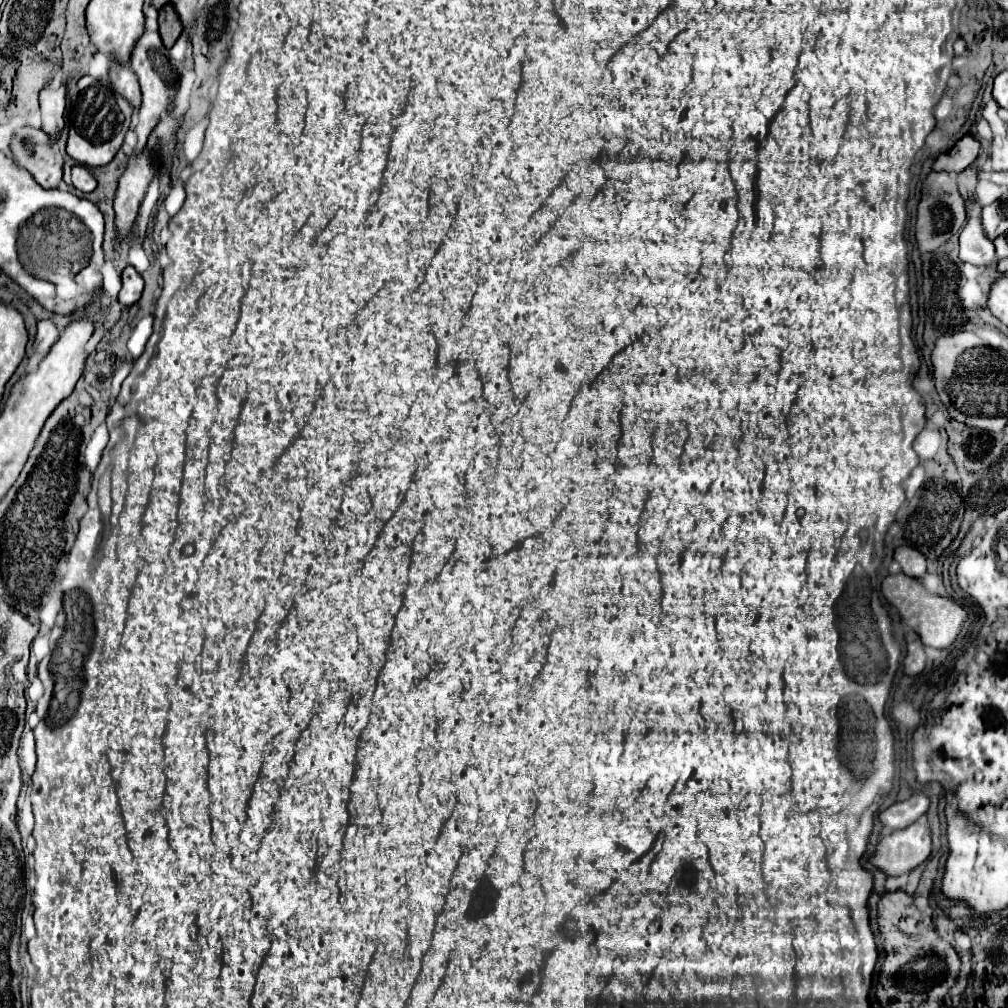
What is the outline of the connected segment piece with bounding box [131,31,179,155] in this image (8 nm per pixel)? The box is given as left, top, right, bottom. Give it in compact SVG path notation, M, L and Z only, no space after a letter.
M145 31L139 37L139 41L137 41L137 45L131 53L131 69L135 71L135 75L139 79L139 85L141 85L141 93L143 93L143 103L141 103L141 109L137 111L137 127L135 127L137 147L133 151L135 155L139 155L139 151L145 149L149 133L155 129L159 119L173 105L173 97L177 93L177 87L179 87L179 79L177 79L179 73L177 73L177 67L169 61L169 51L163 47L161 37L155 31Z

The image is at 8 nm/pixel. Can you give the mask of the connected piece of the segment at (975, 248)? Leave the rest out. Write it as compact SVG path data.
M969 217L967 225L963 227L963 231L959 235L959 245L961 245L959 257L965 263L987 267L995 259L995 245L983 233L983 227L981 227L979 217Z

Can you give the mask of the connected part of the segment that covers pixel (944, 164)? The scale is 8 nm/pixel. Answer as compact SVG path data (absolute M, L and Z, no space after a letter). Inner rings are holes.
M965 135L963 139L959 139L953 145L953 149L949 149L947 153L941 153L935 159L933 169L935 171L947 171L947 173L961 173L977 159L979 151L981 151L979 141L975 141L971 135Z

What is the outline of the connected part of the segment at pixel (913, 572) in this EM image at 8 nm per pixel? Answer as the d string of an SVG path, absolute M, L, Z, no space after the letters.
M897 547L893 551L893 559L901 565L905 575L909 575L913 579L923 579L927 563L925 563L925 557L917 549L913 549L913 547Z

